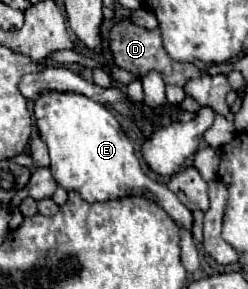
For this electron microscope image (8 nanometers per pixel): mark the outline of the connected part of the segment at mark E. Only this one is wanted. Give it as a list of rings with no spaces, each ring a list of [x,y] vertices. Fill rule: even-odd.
[[[45,91],[35,101],[35,117],[39,133],[49,147],[51,173],[63,189],[77,191],[87,203],[121,199],[129,195],[147,197],[163,207],[175,223],[191,229],[191,211],[177,199],[173,191],[167,189],[167,185],[151,181],[141,171],[141,163],[133,145],[107,107],[87,99],[85,95]]]

